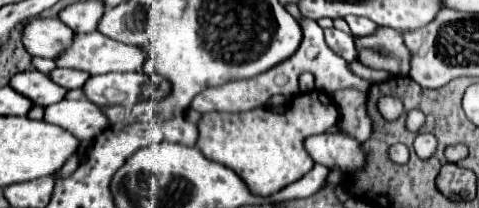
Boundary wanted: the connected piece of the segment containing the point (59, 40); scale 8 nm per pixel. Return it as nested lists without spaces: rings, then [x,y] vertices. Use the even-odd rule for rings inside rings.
[[[33,19],[23,31],[23,45],[33,57],[57,59],[69,49],[75,33],[59,19]]]

